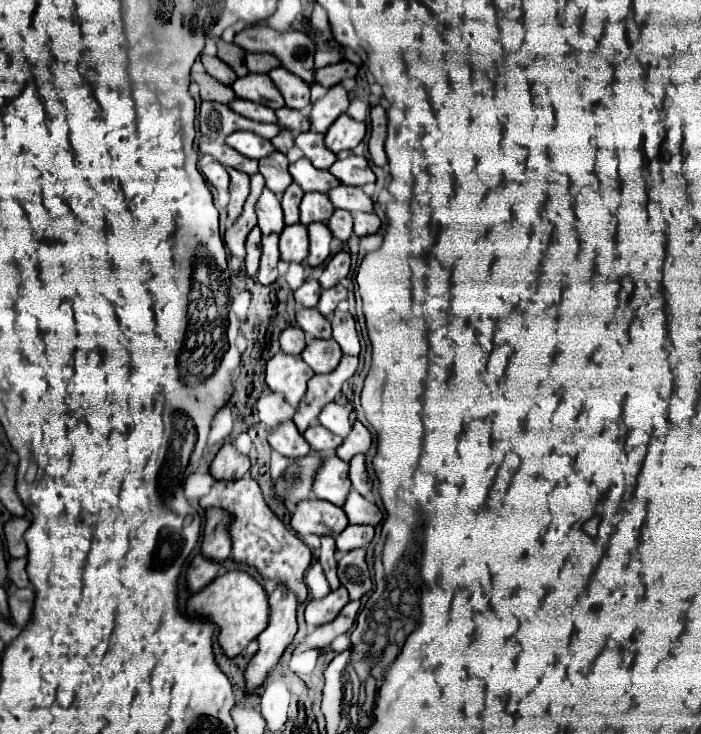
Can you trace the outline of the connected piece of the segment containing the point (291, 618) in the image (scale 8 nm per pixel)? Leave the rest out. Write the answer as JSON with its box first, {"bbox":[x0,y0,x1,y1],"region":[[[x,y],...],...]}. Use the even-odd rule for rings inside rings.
{"bbox":[246,583,298,691],"region":[[[278,583],[268,601],[270,601],[270,623],[268,623],[268,627],[258,635],[260,649],[258,649],[258,653],[252,657],[252,661],[250,661],[248,667],[246,667],[246,689],[248,689],[248,691],[254,691],[258,685],[264,683],[264,679],[266,679],[266,675],[268,675],[268,669],[276,665],[276,661],[280,659],[280,655],[284,653],[284,649],[292,643],[292,639],[294,639],[294,635],[296,635],[296,629],[298,629],[298,623],[296,623],[298,601],[296,601],[296,595],[294,595],[288,587],[284,587],[284,585]]]}

